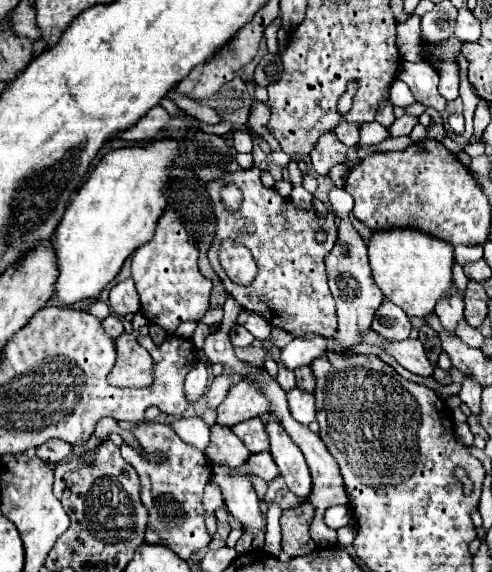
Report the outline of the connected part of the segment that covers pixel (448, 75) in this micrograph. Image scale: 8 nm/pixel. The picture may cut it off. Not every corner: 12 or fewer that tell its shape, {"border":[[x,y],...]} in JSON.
{"border":[[448,38],[426,48],[426,60],[440,74],[440,94],[458,98],[462,42]]}

